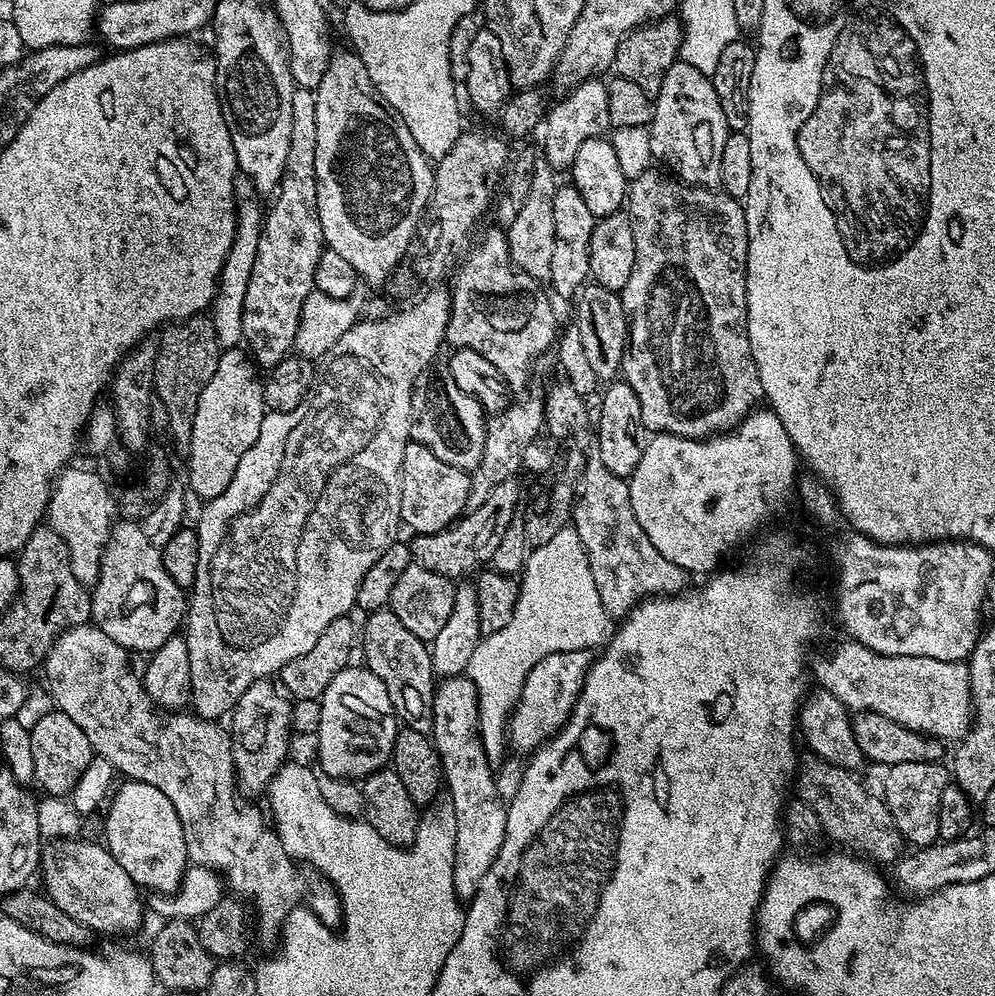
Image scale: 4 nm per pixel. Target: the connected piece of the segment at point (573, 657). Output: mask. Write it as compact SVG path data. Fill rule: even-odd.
M587 651L555 652L534 665L524 680L518 702L508 717L506 736L511 747L513 744L523 754L531 754L563 728L576 704L576 697L584 689L589 667L590 656Z

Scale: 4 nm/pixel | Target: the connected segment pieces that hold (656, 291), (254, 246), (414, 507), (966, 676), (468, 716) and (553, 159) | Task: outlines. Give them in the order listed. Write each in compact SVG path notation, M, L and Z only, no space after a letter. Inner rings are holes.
M657 170L643 172L628 186L626 211L634 229L635 260L633 273L621 292L623 308L628 314L627 348L623 354L622 378L631 386L641 402L642 422L649 433L670 433L672 436L685 436L691 440L702 440L717 434L727 434L757 407L763 397L762 382L758 378L758 366L750 350L748 337L748 231L744 206L723 190L699 188L697 184L685 184L671 175L663 176Z
M237 171L234 178L236 191L236 207L238 209L238 223L236 226L236 241L224 263L224 271L218 281L218 295L210 309L212 325L221 349L237 347L243 341L242 334L242 306L246 298L246 286L250 286L250 274L254 270L254 254L258 254L258 238L262 223L261 201L254 182L244 172Z
M409 442L400 467L400 518L416 534L434 534L450 528L468 508L471 475L450 462L442 462L426 446Z
M847 638L841 639L841 644L833 646L829 652L820 652L811 657L810 668L816 671L815 683L826 689L830 694L834 694L834 698L838 698L838 702L842 702L844 707L851 710L853 713L859 714L862 712L873 712L882 718L892 720L896 724L901 724L903 728L908 728L911 732L918 732L922 736L929 737L941 742L959 742L968 735L974 723L974 713L972 711L972 691L970 690L970 674L968 673L967 663L955 660L954 662L942 662L938 658L914 658L913 656L883 656L874 650L870 650L866 646L862 646L856 640Z
M467 675L450 676L441 679L432 693L432 731L431 742L440 755L443 783L446 794L452 799L452 820L456 845L454 846L454 890L461 902L471 902L474 894L478 894L478 886L482 886L482 878L494 866L494 858L498 858L498 850L502 850L502 838L506 838L505 797L500 797L500 788L492 781L494 766L488 760L484 744L480 740L480 703L474 682Z
M593 78L583 80L577 88L571 89L556 105L554 103L547 109L547 116L542 123L544 130L544 150L542 146L543 159L554 170L571 169L582 142L590 138L604 136L612 128L610 122L610 109L606 103L608 85L603 79Z

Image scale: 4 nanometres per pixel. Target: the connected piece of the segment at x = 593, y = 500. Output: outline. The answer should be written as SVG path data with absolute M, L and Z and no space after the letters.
M599 458L589 459L580 477L571 523L588 555L598 598L602 598L602 606L614 618L627 616L645 598L675 596L689 587L690 573L662 558L654 542L646 538L646 530L638 526L630 506L628 480L610 474Z

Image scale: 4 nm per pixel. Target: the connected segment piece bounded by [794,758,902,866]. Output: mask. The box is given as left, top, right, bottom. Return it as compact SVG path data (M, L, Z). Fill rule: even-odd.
M808 758L799 765L794 777L794 792L820 819L825 837L837 840L841 849L859 854L877 865L885 866L901 855L902 837L883 799L867 792L853 773L845 768L827 764L824 760Z

